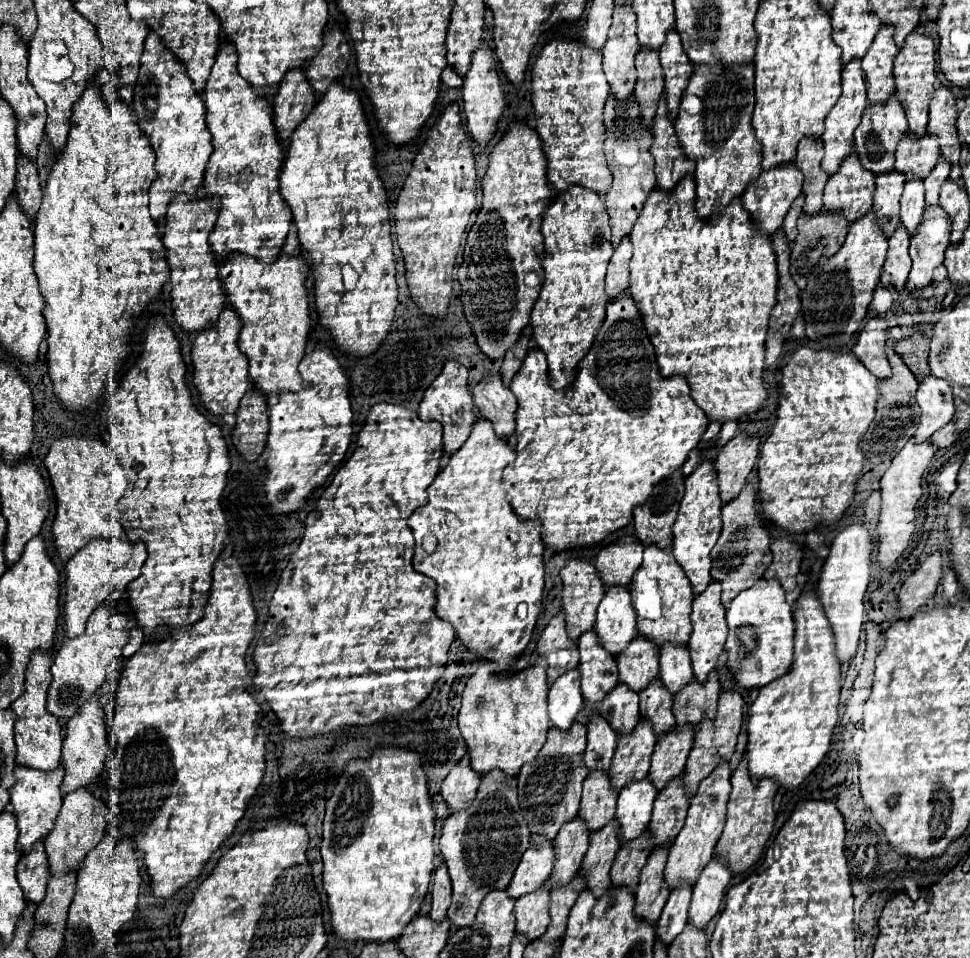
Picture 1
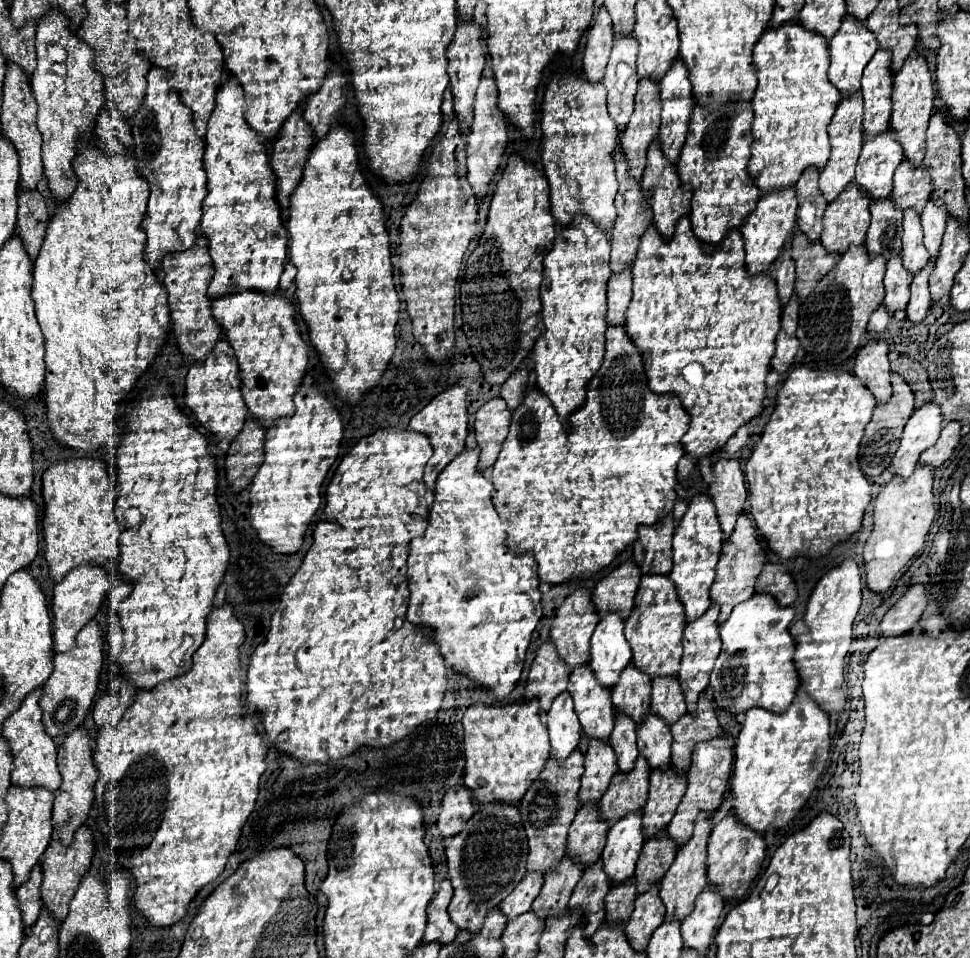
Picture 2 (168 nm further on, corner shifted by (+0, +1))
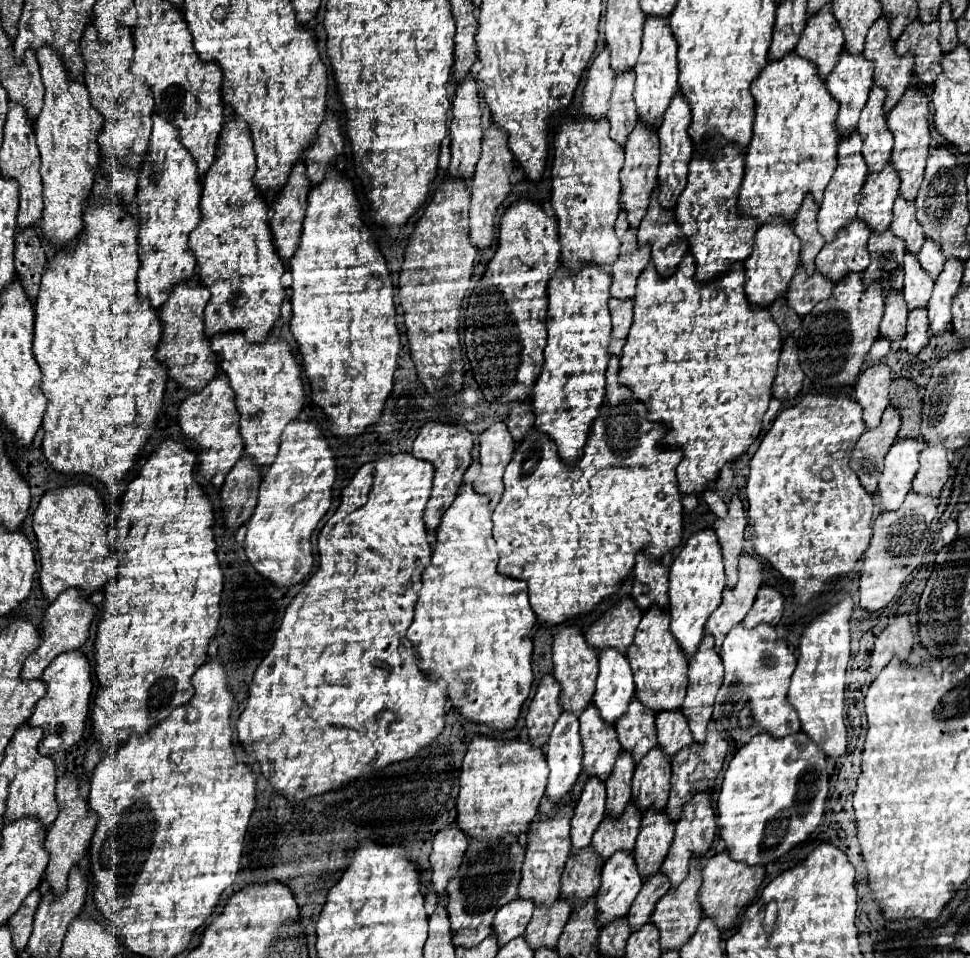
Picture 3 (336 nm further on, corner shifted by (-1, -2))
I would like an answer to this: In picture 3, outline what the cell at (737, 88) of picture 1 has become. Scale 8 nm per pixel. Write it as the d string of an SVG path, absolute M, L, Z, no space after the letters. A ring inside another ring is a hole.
M727 143L715 153L713 161L699 157L697 153L689 163L689 179L685 191L679 195L675 219L681 225L681 239L689 243L689 253L695 257L697 281L713 281L721 277L735 263L743 263L753 251L753 241L759 225L753 217L745 219L737 213L743 161L743 151L735 143Z

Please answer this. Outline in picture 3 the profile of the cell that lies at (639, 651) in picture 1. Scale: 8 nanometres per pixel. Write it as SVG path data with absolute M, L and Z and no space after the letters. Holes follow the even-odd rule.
M631 701L627 713L615 723L617 739L621 749L633 755L635 765L657 747L657 731L655 731L655 713L643 707L639 701Z

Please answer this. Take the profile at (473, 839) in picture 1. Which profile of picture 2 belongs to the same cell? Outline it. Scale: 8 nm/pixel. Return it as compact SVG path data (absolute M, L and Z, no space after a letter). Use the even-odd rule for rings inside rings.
M496 802L482 806L464 826L456 838L448 838L446 842L446 866L448 878L454 886L454 896L448 906L448 914L452 922L462 930L476 932L484 914L498 906L512 888L526 874L526 854L528 842L522 826L522 818L516 806L506 802Z

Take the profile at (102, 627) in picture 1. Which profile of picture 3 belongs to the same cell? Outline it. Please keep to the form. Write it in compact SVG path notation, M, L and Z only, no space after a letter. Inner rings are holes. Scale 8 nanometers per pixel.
M81 651L61 653L43 671L41 679L47 685L47 693L37 701L35 711L29 719L29 725L45 729L43 731L45 736L40 742L38 750L43 755L51 756L53 753L65 751L71 745L75 745L85 731L85 721L87 721L87 713L89 713L89 697L91 697L91 687L93 687L91 665L85 659L85 655L81 655Z

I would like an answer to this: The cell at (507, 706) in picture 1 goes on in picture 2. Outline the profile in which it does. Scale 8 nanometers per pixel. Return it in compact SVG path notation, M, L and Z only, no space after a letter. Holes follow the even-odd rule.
M536 698L498 706L476 702L466 710L462 726L466 756L464 786L474 792L474 802L478 806L498 800L518 804L550 756L548 728L542 722Z

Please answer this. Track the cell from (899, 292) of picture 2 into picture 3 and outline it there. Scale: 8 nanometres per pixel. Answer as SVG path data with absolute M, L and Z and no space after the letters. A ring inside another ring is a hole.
M895 291L889 293L887 303L885 303L885 315L883 315L883 321L881 321L879 337L889 339L891 343L897 343L905 335L907 313L909 313L909 309L905 307L903 295L895 293Z

